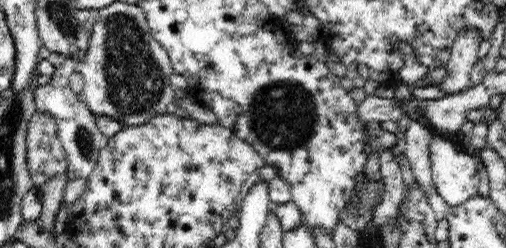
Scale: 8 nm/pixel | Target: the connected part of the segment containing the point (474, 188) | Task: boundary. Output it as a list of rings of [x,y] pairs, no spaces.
[[[433,131],[429,146],[430,163],[432,170],[432,184],[437,194],[447,203],[450,208],[462,206],[467,200],[477,196],[479,192],[479,162],[477,158],[466,153],[460,146],[455,146],[445,139],[445,134]]]

